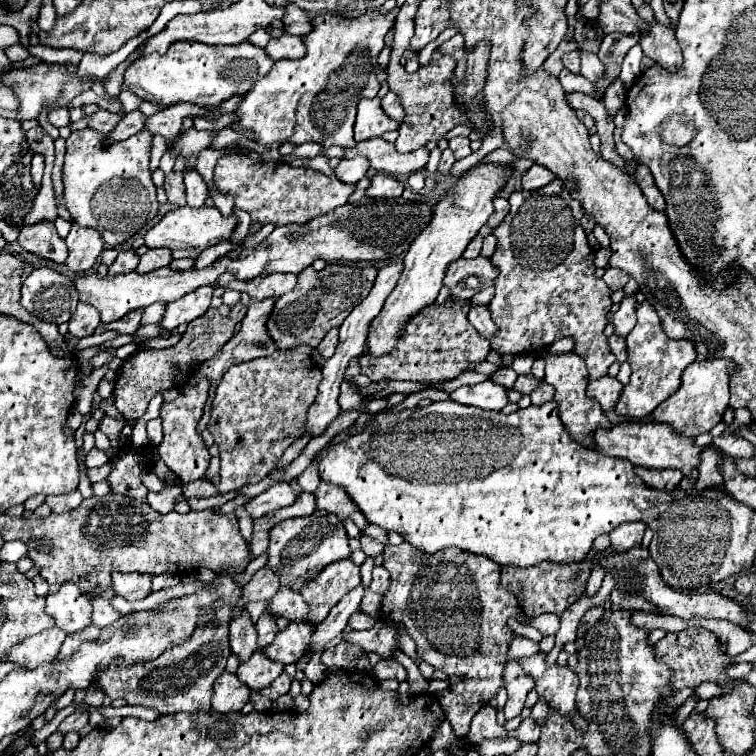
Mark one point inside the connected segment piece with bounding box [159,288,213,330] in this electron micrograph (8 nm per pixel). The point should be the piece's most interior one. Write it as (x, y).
(190, 307)

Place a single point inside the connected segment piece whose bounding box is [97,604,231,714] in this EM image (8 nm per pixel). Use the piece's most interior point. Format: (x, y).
(181, 680)

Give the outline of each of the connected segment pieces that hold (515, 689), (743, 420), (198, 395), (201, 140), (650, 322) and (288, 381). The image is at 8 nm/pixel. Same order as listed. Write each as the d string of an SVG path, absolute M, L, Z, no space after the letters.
M509 660L509 664L505 666L505 682L507 682L509 700L503 708L503 712L505 712L505 718L511 720L511 718L519 716L521 710L525 708L525 698L535 688L535 682L531 676L525 674L525 670L521 668L521 664L517 660Z
M740 408L735 410L733 421L726 426L723 436L734 432L739 426L748 424L751 421L751 412L747 408Z
M187 378L185 384L181 384L179 388L177 398L173 402L161 404L159 416L163 420L163 442L159 444L159 456L185 484L205 476L205 444L191 430L197 430L197 424L205 406L205 390L209 390L209 386L211 386L209 380L197 380L197 384L191 386Z
M187 130L183 132L177 140L175 140L175 152L183 152L185 156L185 162L187 162L187 170L193 170L195 168L195 160L197 160L197 154L205 148L209 148L209 142L211 138L215 136L215 132L207 132L207 130Z
M645 300L639 304L637 326L627 336L627 360L631 364L631 380L623 388L615 412L619 416L629 416L629 418L647 418L661 402L665 402L673 392L677 392L685 366L695 362L695 358L697 352L693 340L669 338L663 332L657 312L650 302Z
M273 352L265 358L255 358L251 362L233 364L221 378L213 404L207 430L211 432L215 444L219 446L221 460L221 482L217 492L225 494L239 490L245 484L257 484L263 480L279 462L285 448L305 432L307 410L317 396L317 386L321 382L321 370L309 356L293 356L283 352Z

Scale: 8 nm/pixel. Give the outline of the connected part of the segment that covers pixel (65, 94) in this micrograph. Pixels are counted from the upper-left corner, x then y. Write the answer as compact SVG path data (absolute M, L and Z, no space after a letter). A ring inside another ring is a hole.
M41 62L33 68L13 68L11 72L1 74L1 78L13 88L13 92L17 92L17 98L21 100L21 112L17 112L17 120L37 118L43 106L47 106L49 110L53 110L55 104L67 106L77 94L89 90L93 84L93 82L81 82L77 74L69 74L63 64L47 64L47 62ZM57 96L59 96L59 102L57 102Z

